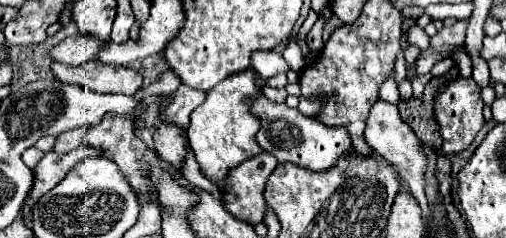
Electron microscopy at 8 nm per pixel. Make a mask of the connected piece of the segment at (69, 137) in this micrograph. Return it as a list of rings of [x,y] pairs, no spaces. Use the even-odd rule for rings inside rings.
[[[72,129],[72,131],[60,133],[56,137],[56,143],[54,143],[52,151],[56,151],[56,153],[68,153],[68,151],[76,149],[84,141],[84,133],[86,133],[86,129]]]

